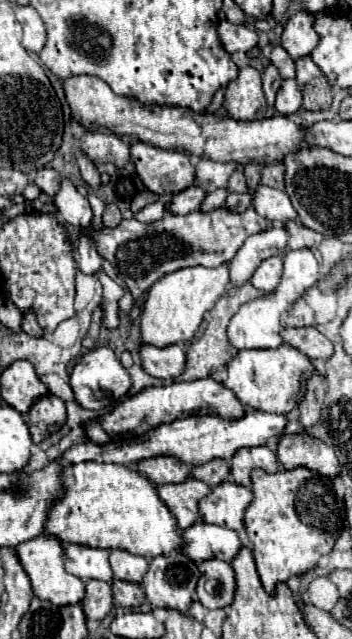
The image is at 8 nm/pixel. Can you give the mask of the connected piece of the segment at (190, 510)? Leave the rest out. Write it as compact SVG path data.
M189 478L181 484L157 486L157 492L161 500L169 506L169 510L173 510L173 516L177 518L179 526L189 528L195 522L201 522L199 500L205 498L211 492L211 488L197 478Z

